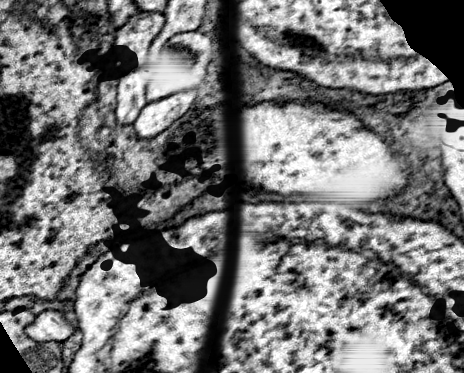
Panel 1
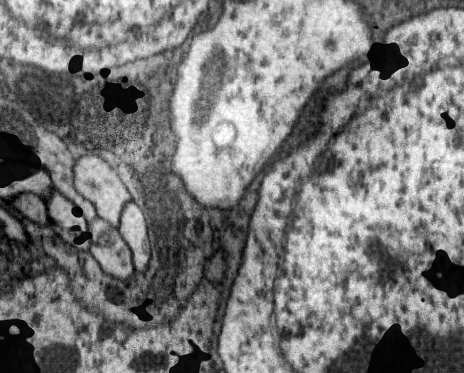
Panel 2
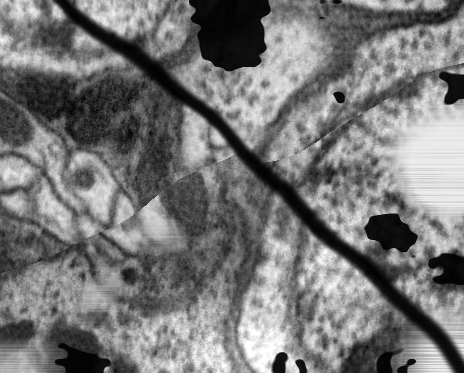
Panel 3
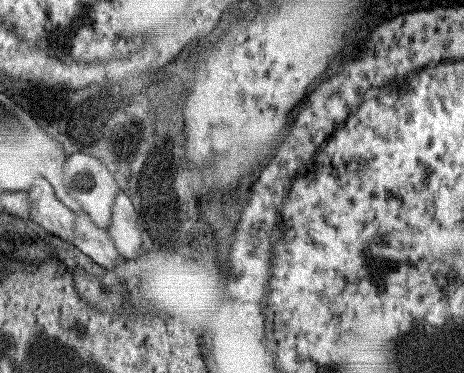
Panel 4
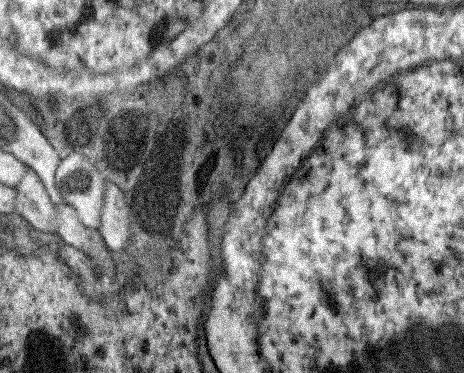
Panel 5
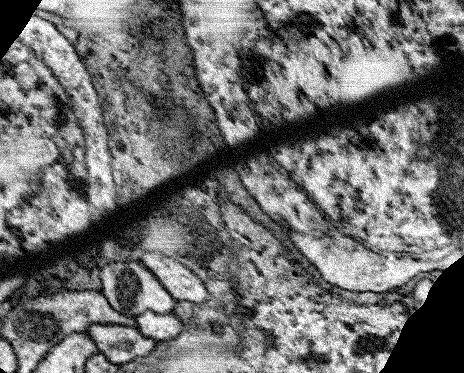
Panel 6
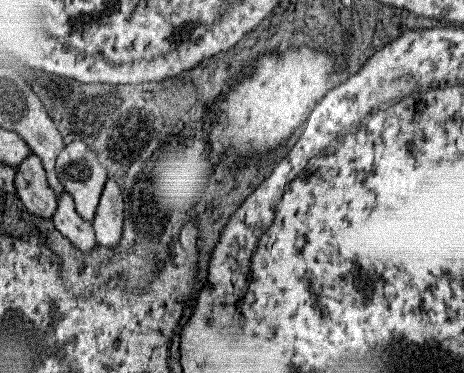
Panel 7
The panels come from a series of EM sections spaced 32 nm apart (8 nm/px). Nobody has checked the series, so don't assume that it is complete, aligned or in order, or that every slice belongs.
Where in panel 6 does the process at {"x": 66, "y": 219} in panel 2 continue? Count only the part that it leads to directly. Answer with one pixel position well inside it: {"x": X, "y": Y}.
{"x": 119, "y": 344}

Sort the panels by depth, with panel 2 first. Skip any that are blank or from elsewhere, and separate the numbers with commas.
2, 3, 4, 1, 7, 5, 6

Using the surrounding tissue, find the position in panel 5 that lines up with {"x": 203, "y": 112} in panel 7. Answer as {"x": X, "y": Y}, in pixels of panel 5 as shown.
{"x": 194, "y": 105}

